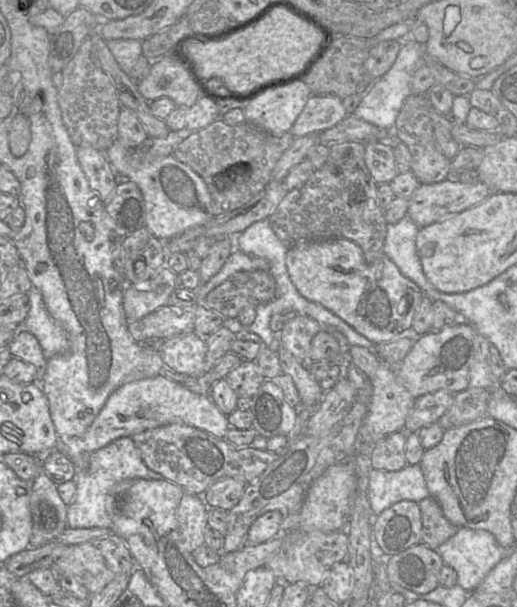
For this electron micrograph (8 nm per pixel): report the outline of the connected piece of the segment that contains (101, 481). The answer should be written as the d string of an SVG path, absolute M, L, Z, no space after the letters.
M132 437L119 438L106 447L92 453L89 467L85 471L77 471L74 478L76 499L67 508L68 527L74 529L111 529L111 512L115 502L114 487L122 481L136 478L155 481L166 480L162 475L147 467Z

